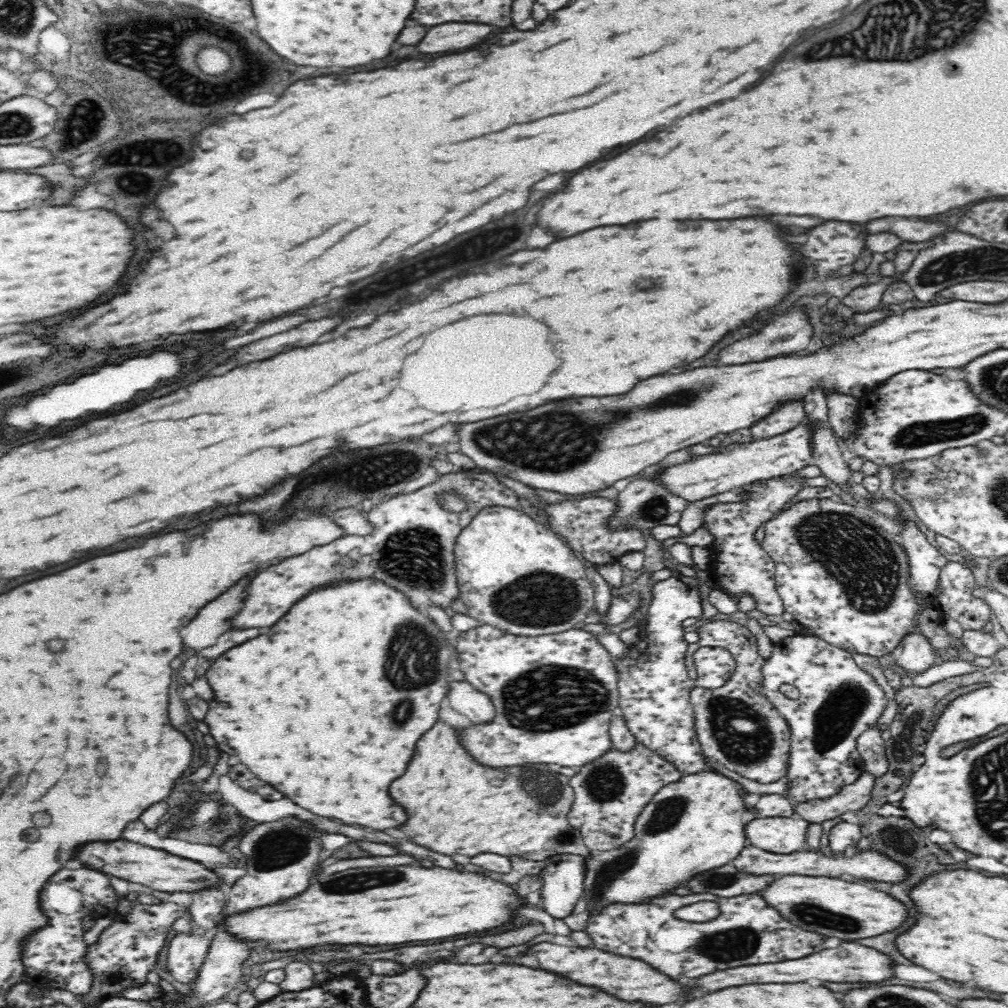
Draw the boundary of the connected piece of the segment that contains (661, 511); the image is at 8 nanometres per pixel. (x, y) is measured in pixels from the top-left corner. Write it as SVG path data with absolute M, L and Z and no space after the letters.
M655 465L655 469L650 474L640 475L627 484L627 487L619 492L615 500L618 505L615 519L611 522L615 528L633 526L634 528L654 528L662 524L678 524L682 510L686 510L689 501L680 498L667 490L659 476L668 468L666 465Z

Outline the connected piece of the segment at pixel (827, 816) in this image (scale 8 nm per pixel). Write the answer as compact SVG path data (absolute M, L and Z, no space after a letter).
M863 771L856 782L842 787L834 796L795 803L795 815L809 823L822 823L840 817L845 812L860 812L871 799L874 783L872 775Z

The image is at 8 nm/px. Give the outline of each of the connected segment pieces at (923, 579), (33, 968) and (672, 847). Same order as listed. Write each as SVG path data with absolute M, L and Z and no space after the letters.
M900 520L899 524L903 525L903 529L897 538L910 560L911 588L915 590L915 594L929 594L936 598L936 582L941 569L951 558L933 548L912 521L902 524Z
M88 867L58 870L48 878L46 886L40 892L40 906L48 916L48 924L28 934L22 950L25 981L34 989L48 988L52 991L58 988L74 994L90 992L92 973L82 960L88 946L83 938L82 916L115 916L116 898L119 894L112 888L108 878L109 875Z
M713 767L700 772L690 772L681 776L680 780L666 784L643 808L635 824L632 840L614 850L592 852L593 857L586 860L583 898L588 902L587 910L596 912L606 904L642 904L652 896L669 894L672 888L678 888L682 882L690 880L690 876L698 872L729 864L746 846L746 824L742 819L744 812L748 811L744 801L746 795L748 792L738 781L714 770Z

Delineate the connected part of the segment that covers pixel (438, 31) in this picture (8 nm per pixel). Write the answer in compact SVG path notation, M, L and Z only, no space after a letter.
M452 22L434 26L428 30L426 38L418 44L418 50L424 54L436 52L450 52L470 48L474 44L484 42L490 36L492 28L486 24L466 24L466 22Z

